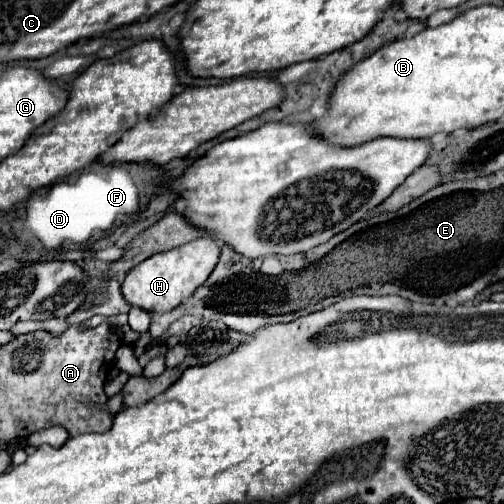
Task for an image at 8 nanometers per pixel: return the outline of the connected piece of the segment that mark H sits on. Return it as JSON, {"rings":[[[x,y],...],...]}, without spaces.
{"rings":[[[208,236],[172,248],[168,252],[158,252],[148,260],[144,260],[142,264],[134,266],[126,274],[122,282],[122,294],[126,302],[132,306],[144,308],[148,312],[168,312],[178,304],[182,304],[186,298],[190,298],[194,290],[206,282],[206,278],[218,264],[218,258],[220,258],[220,246]]]}

